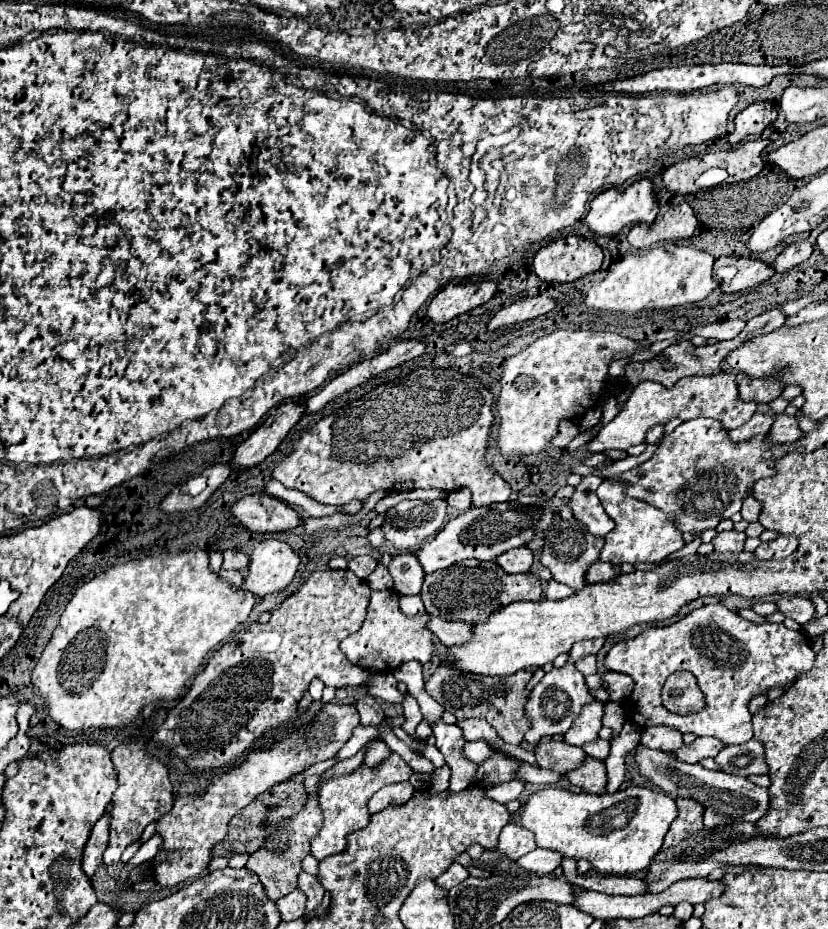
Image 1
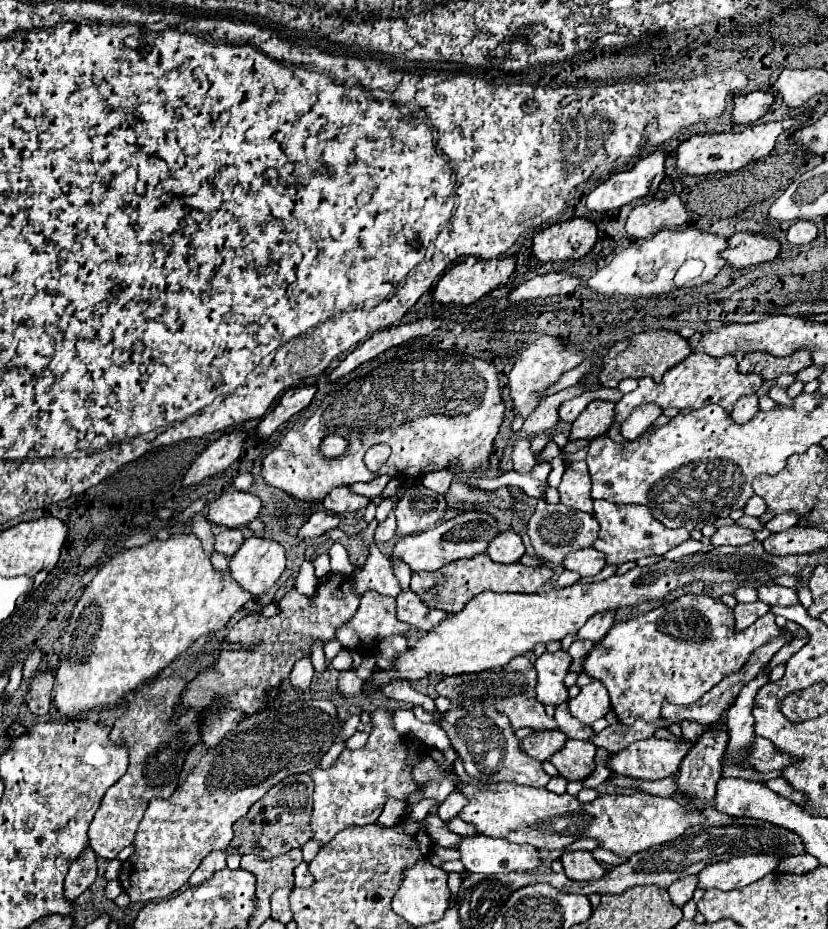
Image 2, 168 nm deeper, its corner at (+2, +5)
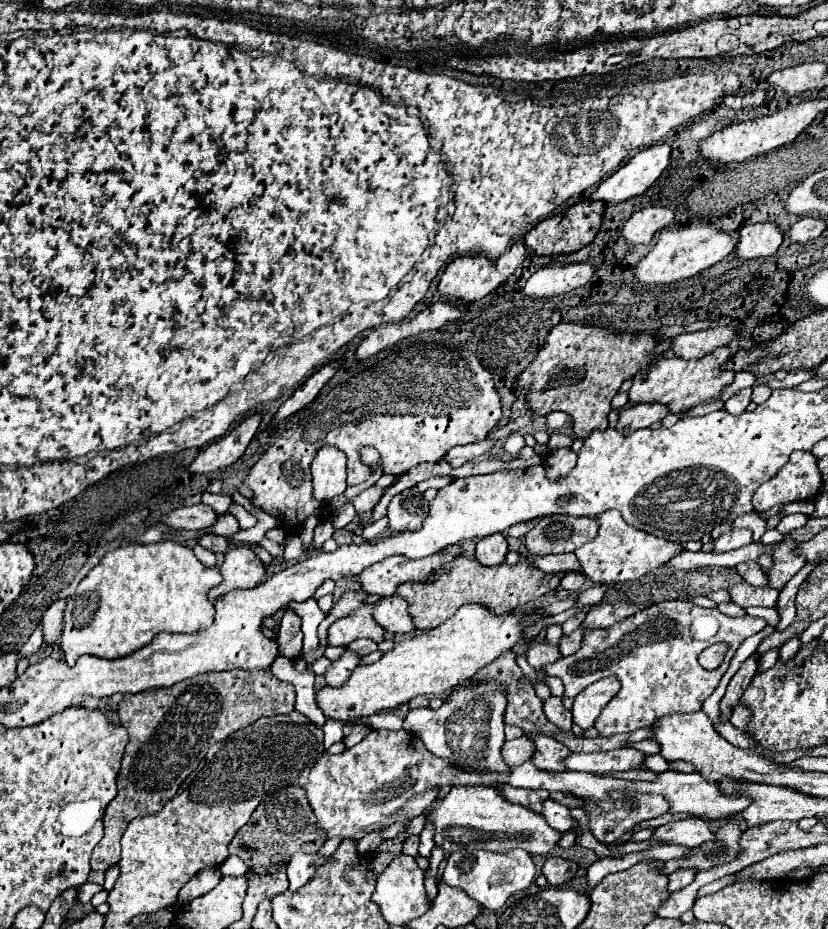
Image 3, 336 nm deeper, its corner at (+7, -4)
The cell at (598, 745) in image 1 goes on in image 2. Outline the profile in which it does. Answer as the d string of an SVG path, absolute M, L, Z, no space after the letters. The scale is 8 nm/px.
M568 701L562 703L562 705L558 705L554 717L556 717L558 725L560 725L560 731L566 733L570 739L588 741L588 739L594 735L594 731L592 731L590 725L582 725L578 719L574 719L574 717L570 715L570 711L568 711Z

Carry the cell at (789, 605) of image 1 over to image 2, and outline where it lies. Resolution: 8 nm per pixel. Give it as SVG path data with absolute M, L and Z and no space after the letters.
M760 585L756 587L758 599L768 605L796 605L798 595L794 589L780 587L780 585Z

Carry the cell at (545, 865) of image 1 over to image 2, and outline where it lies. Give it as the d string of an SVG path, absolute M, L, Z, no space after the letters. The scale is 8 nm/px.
M581 838L573 842L570 847L566 847L564 851L586 850L592 851L598 847L598 842L591 838Z

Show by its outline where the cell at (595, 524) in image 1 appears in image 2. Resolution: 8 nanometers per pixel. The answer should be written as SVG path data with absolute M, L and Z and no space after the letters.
M586 461L566 463L566 471L562 475L562 483L558 485L560 503L570 505L578 511L592 513L592 499L590 499L590 475L586 469Z

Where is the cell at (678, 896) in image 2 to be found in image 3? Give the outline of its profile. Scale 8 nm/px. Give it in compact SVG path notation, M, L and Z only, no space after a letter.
M677 870L675 874L669 876L669 886L667 886L667 890L669 890L669 894L679 892L679 890L683 890L685 886L689 886L693 880L695 880L695 872L693 872L693 870Z

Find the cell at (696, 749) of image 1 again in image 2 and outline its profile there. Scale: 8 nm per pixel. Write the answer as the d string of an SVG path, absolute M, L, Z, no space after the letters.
M642 739L618 753L610 753L606 767L614 773L638 777L638 779L664 779L678 773L682 757L690 751L686 741L668 739Z

